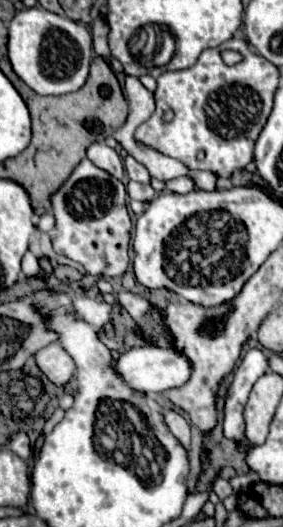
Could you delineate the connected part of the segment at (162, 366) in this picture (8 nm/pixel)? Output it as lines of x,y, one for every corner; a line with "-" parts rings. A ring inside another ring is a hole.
139,346
139,348
129,348
121,352
121,356
115,360
113,370
137,392
141,394
157,394
165,392
169,388
183,386
189,376
191,376
191,364
185,356
175,352
173,348
157,348
157,346

